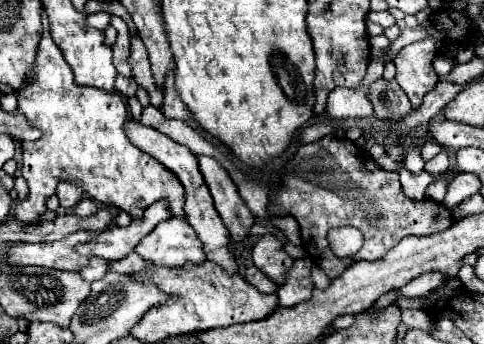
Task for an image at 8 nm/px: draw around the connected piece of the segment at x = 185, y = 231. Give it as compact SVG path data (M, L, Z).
M180 218L158 224L158 228L154 228L154 232L150 232L150 236L138 244L136 252L154 266L170 268L182 266L186 262L202 264L206 260L194 228L190 228L190 224Z

